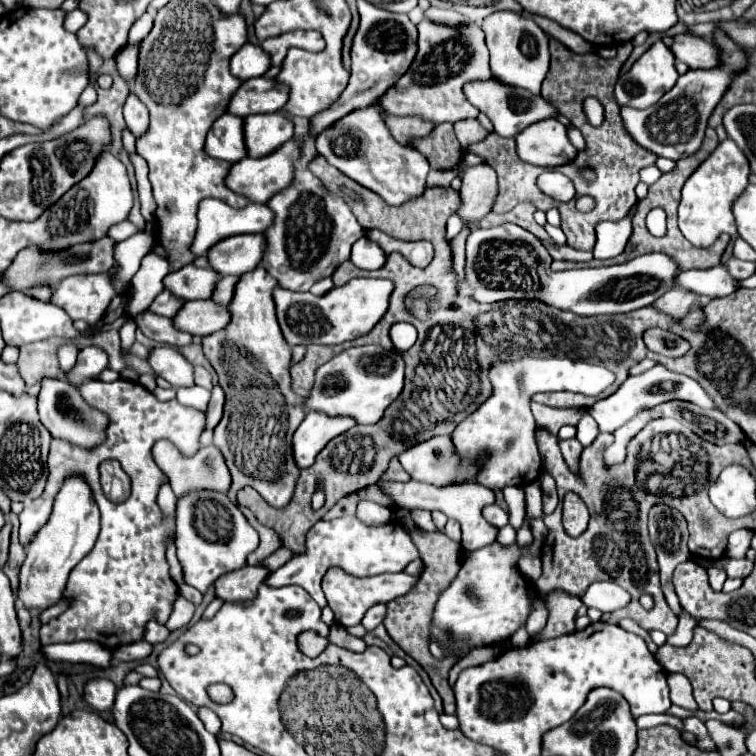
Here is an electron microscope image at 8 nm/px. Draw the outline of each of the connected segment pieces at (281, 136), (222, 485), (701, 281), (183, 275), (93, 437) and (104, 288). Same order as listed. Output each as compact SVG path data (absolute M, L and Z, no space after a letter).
M277 112L247 116L243 130L249 158L263 158L293 138L293 124Z
M159 440L155 446L153 446L153 456L157 456L157 464L159 468L163 468L163 472L169 476L169 482L171 482L171 488L175 492L175 496L185 496L187 492L193 492L193 490L215 490L215 492L229 492L231 488L231 474L227 470L227 464L223 460L223 454L219 452L219 448L215 446L207 446L207 448L201 448L195 456L191 458L183 458L179 456L177 448L171 444L171 442L163 442Z
M723 264L709 270L683 270L675 274L675 286L709 298L723 298L735 292L737 282L729 276Z
M189 264L175 272L169 272L163 278L163 286L181 300L199 300L199 298L211 298L217 278L219 274L215 270L195 268Z
M43 378L37 402L39 402L41 422L51 432L51 436L69 440L69 442L79 444L83 448L93 448L99 444L99 440L105 438L107 418L101 412L97 412L95 408L87 406L83 402L81 394L77 392L77 388L73 388L71 384L63 382L63 380L55 380L55 378Z
M105 272L63 278L55 286L51 302L63 308L71 320L85 320L89 326L95 326L103 318L113 296L115 288L111 286L109 272Z

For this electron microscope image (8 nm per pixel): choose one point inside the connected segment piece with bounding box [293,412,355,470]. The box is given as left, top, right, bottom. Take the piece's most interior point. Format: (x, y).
(316, 430)

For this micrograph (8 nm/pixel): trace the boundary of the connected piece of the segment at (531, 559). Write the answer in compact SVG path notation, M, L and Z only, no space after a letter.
M527 556L527 558L523 558L523 560L519 562L519 566L521 566L521 572L523 572L525 576L529 576L533 582L541 576L541 560L539 560L537 556Z

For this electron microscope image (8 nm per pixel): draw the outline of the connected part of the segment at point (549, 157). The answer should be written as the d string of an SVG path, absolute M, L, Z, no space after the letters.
M555 118L527 126L515 140L519 158L535 166L561 166L571 162L577 154L567 140L565 126Z

